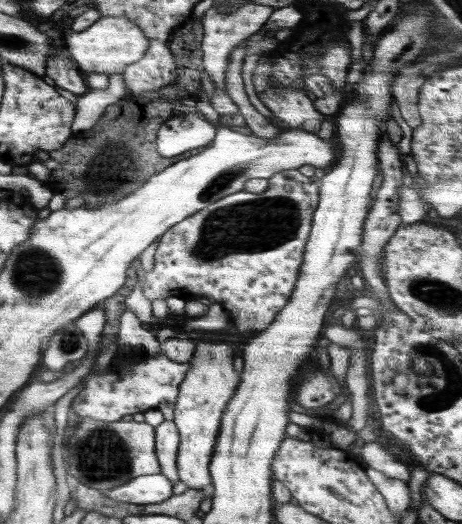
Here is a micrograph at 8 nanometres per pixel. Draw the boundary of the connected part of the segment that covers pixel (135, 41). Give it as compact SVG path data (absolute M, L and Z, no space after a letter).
M103 16L95 24L77 34L72 33L67 40L69 56L83 73L105 75L122 74L134 62L141 60L148 51L150 42L145 33L126 16Z

